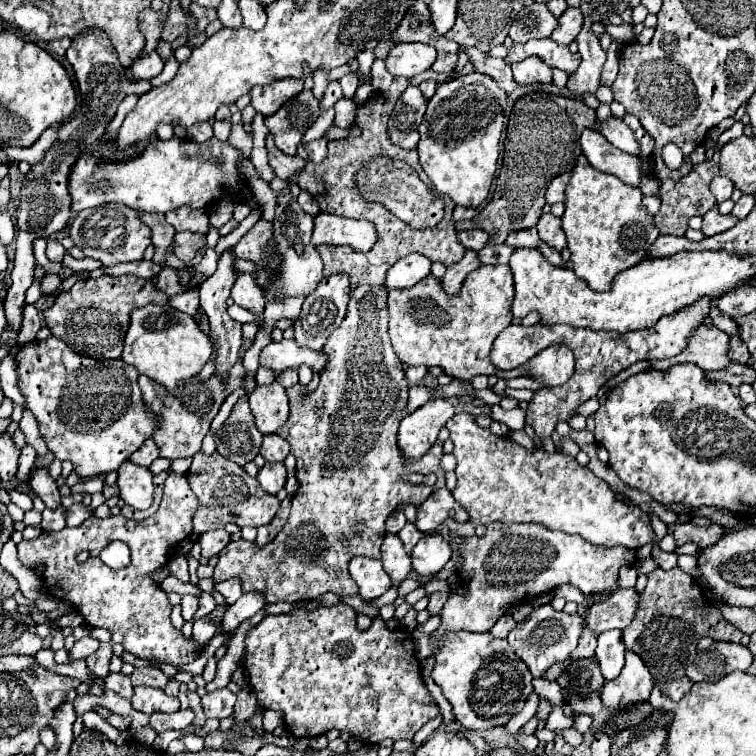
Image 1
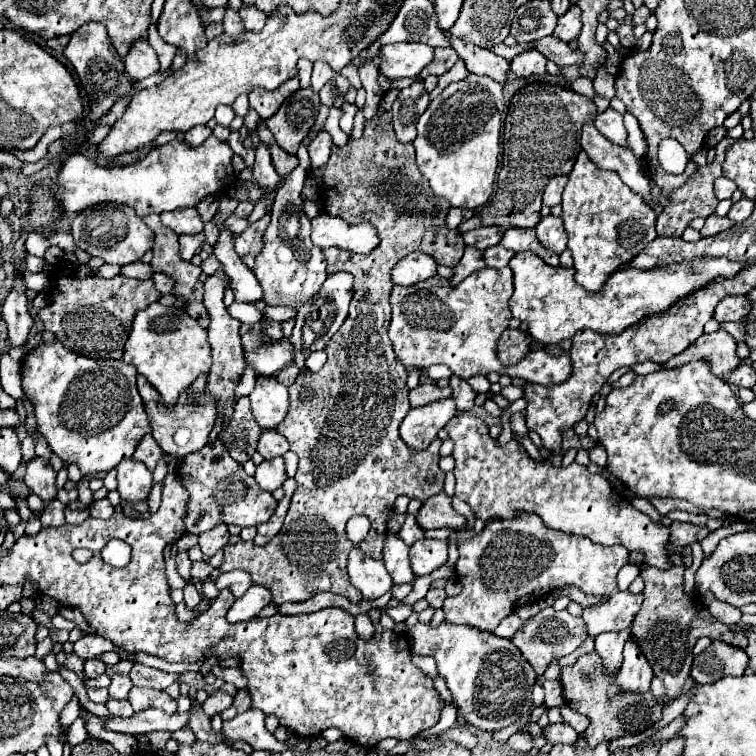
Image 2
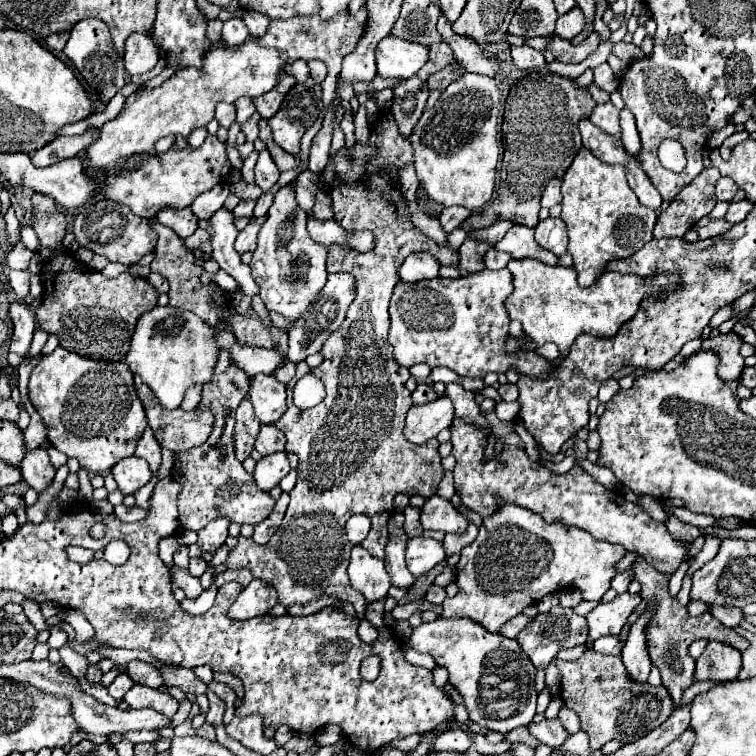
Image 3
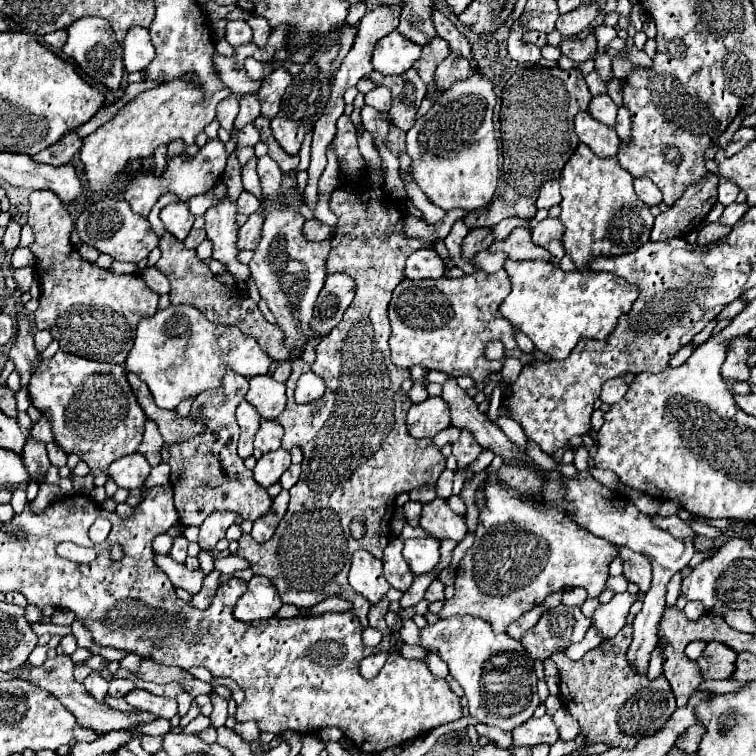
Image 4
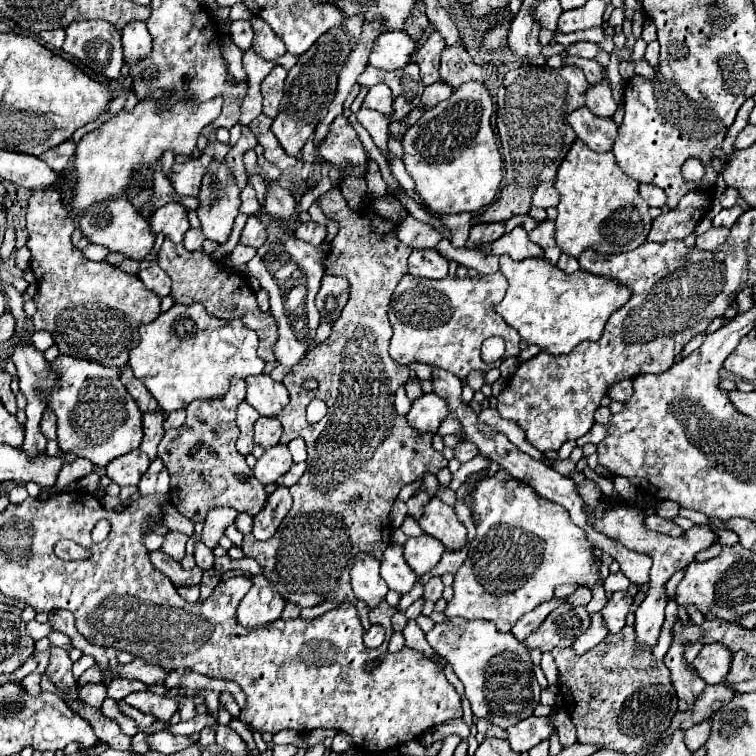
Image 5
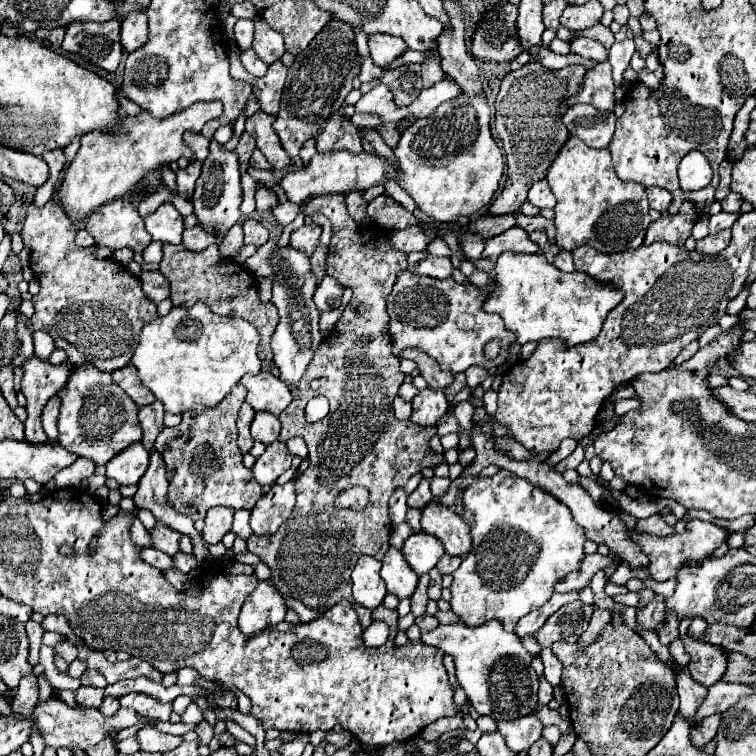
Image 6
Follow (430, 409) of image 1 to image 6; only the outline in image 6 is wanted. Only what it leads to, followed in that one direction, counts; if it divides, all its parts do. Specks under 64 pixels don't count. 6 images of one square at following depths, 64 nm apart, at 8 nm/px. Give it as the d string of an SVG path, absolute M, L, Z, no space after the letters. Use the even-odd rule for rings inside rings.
M424 388L412 400L410 420L418 426L434 426L436 420L448 410L448 400L438 388Z

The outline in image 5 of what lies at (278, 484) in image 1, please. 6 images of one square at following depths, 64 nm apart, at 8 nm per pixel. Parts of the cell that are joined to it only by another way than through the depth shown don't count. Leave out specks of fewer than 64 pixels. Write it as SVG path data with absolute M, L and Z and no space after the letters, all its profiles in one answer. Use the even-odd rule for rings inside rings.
M276 444L262 454L262 458L256 462L256 466L252 470L254 470L254 476L258 478L258 482L266 486L266 484L276 482L282 474L286 474L292 468L292 464L294 462L288 452L288 446Z

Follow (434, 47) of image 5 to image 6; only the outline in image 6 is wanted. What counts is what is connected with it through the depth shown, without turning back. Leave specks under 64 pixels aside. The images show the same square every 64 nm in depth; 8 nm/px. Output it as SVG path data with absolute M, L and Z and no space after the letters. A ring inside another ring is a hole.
M438 60L422 62L422 84L424 84L424 88L434 86L442 78L444 78L444 72L438 68Z

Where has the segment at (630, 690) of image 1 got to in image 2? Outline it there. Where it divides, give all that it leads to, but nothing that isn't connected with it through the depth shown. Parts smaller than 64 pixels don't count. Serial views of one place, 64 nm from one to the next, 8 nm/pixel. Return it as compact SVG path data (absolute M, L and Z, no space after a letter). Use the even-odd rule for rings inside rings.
M628 638L624 646L624 662L618 672L616 684L612 686L610 694L616 694L620 690L636 690L636 692L646 692L650 690L650 680L652 680L652 668L648 660L644 658L636 638Z

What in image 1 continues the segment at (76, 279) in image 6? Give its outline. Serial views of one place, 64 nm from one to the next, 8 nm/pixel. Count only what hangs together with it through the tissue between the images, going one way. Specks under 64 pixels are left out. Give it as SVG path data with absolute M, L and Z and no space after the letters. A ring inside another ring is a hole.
M136 276L88 278L58 294L54 304L44 310L44 320L50 332L64 340L74 352L90 358L120 358L124 336L130 326L130 314L146 304L166 304L166 296L156 290L152 280Z

